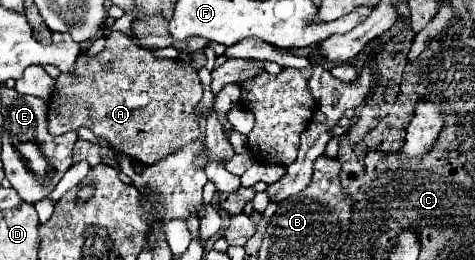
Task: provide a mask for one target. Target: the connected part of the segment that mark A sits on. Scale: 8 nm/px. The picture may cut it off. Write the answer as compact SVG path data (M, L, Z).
M110 32L106 36L106 46L96 56L80 54L74 74L60 74L56 88L48 106L48 132L52 136L66 134L78 128L90 128L100 138L106 138L114 148L122 150L132 160L142 162L144 166L156 164L164 156L170 156L198 140L200 130L194 122L192 110L202 100L202 84L198 72L182 64L180 60L164 60L152 56L150 50L136 46L126 34Z

